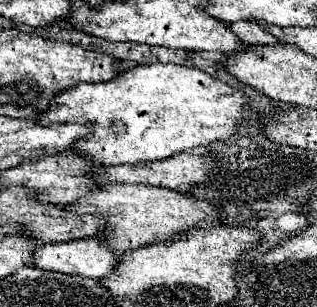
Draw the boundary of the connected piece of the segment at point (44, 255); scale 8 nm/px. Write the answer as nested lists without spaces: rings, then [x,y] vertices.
[[[100,238],[40,244],[32,252],[30,266],[86,278],[104,278],[118,264],[116,254]]]

